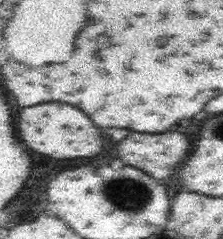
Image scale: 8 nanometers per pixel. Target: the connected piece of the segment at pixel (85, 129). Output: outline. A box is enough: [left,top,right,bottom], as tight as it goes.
[16,103,102,159]

